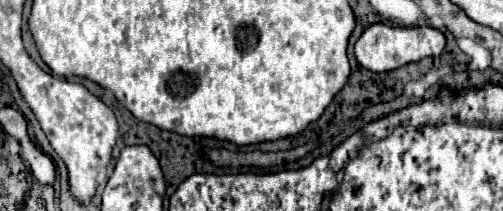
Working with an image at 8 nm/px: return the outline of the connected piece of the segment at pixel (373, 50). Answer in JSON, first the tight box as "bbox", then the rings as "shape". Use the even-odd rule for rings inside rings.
{"bbox":[354,23,446,73],"shape":[[[374,23],[356,41],[354,51],[356,51],[358,63],[364,69],[374,73],[384,73],[384,71],[394,71],[408,63],[420,61],[424,57],[436,57],[442,53],[444,45],[446,45],[444,35],[434,27],[394,27],[386,23]]]}

